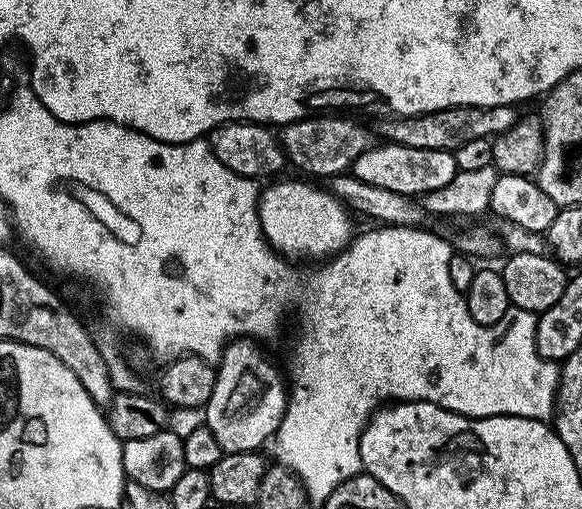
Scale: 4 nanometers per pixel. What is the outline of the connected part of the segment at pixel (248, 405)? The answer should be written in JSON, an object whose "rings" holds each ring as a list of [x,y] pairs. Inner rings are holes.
{"rings":[[[235,338],[222,349],[220,367],[217,369],[218,377],[216,386],[212,390],[212,398],[204,409],[204,427],[212,430],[216,442],[220,442],[223,453],[227,452],[253,452],[261,449],[262,443],[269,441],[274,433],[278,431],[280,422],[286,413],[286,402],[288,399],[288,384],[278,373],[278,368],[270,364],[270,360],[258,348],[259,345],[250,338]]]}

